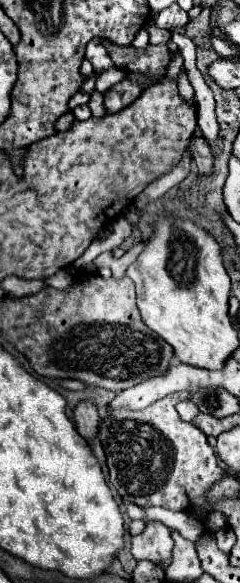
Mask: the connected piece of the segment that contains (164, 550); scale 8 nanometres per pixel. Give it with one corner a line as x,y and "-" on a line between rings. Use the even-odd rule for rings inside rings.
146,522
146,528
142,534
132,538
132,556
136,560
152,560
152,562
164,562
166,566
172,562
172,534
170,530
158,522

